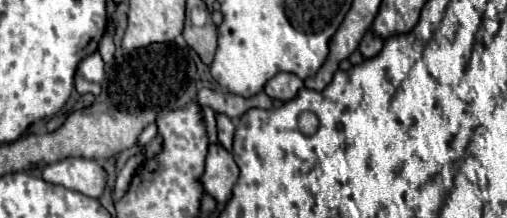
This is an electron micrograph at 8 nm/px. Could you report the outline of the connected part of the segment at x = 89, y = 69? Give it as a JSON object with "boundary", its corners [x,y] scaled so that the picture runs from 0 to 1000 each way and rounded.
{"boundary":[[[187,234],[183,252],[168,261],[160,289],[156,289],[156,326],[160,344],[172,362],[172,372],[183,372],[183,381],[199,381],[203,353],[207,353],[207,317],[203,317],[203,271],[199,252]]]}

